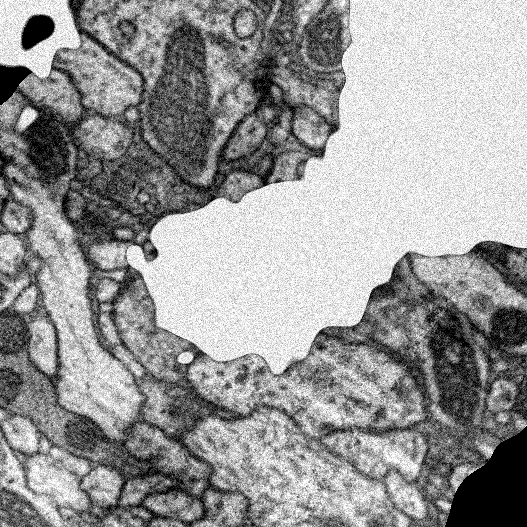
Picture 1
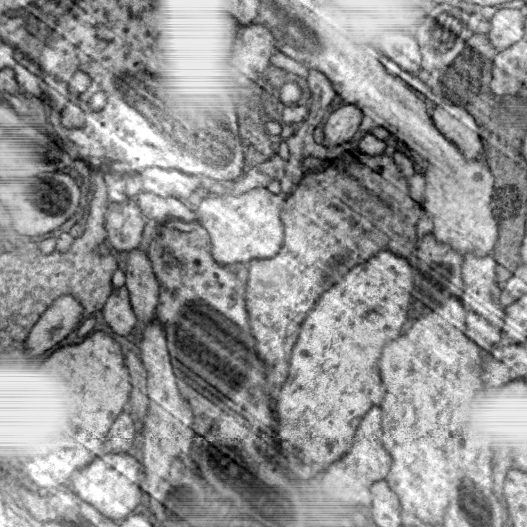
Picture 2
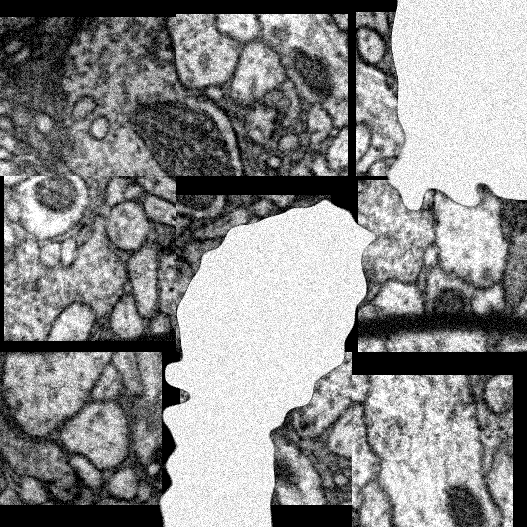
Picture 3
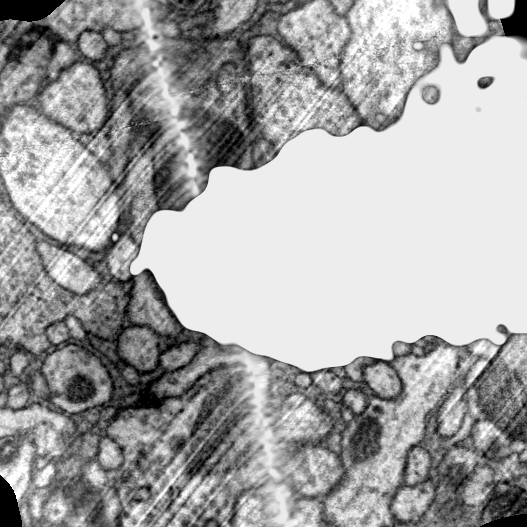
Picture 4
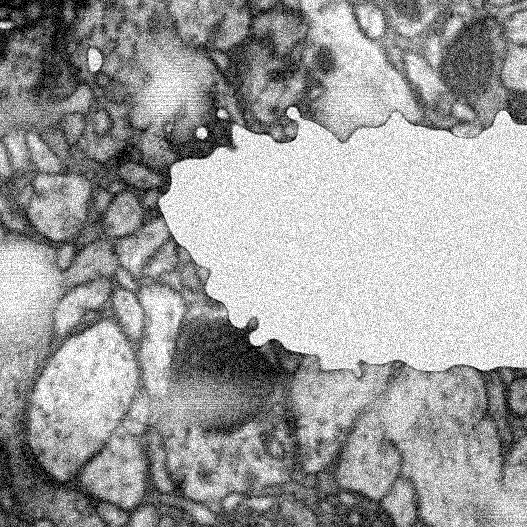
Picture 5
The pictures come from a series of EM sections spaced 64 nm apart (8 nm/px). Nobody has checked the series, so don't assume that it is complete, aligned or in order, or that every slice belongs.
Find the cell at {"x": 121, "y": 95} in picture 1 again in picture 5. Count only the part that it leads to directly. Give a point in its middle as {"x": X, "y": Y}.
{"x": 208, "y": 17}

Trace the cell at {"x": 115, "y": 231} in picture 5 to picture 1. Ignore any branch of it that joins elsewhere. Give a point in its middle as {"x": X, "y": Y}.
{"x": 312, "y": 130}

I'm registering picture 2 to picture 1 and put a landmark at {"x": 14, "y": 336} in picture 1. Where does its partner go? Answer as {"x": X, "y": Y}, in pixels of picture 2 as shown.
{"x": 459, "y": 94}

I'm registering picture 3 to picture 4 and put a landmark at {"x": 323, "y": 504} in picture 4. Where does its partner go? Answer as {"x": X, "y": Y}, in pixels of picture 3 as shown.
{"x": 266, "y": 28}

